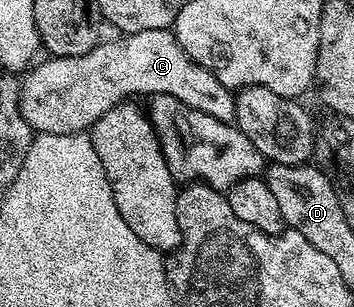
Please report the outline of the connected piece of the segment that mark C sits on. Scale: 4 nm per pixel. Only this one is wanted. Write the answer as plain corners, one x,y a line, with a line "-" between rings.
170,28
140,30
119,35
117,38
119,40
103,39
86,54
76,57
51,55
43,64
35,63
21,77
18,90
20,114
24,114
24,122
28,122
28,126
34,129
35,133
76,134
86,132
93,128
95,122
108,110
129,101
133,97
130,96
133,92
138,96
146,96
145,98
171,96
184,102
184,106
188,106
192,110
200,110
200,114
208,114
225,124
234,120
236,114
235,93
231,89
225,88
220,82
220,78
216,78
216,74
212,74
207,68
197,64
188,53
183,51

